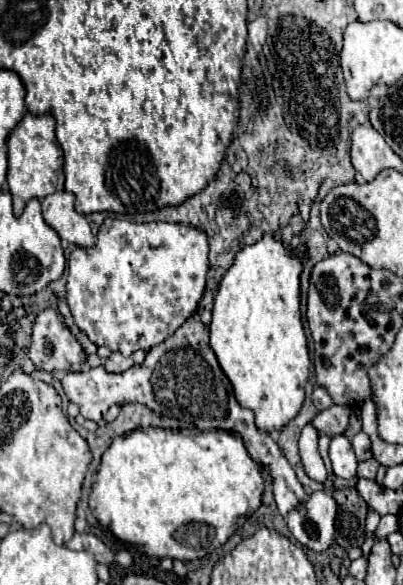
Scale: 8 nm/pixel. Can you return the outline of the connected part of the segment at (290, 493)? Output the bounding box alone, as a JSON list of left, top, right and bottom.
[61,317,309,517]

